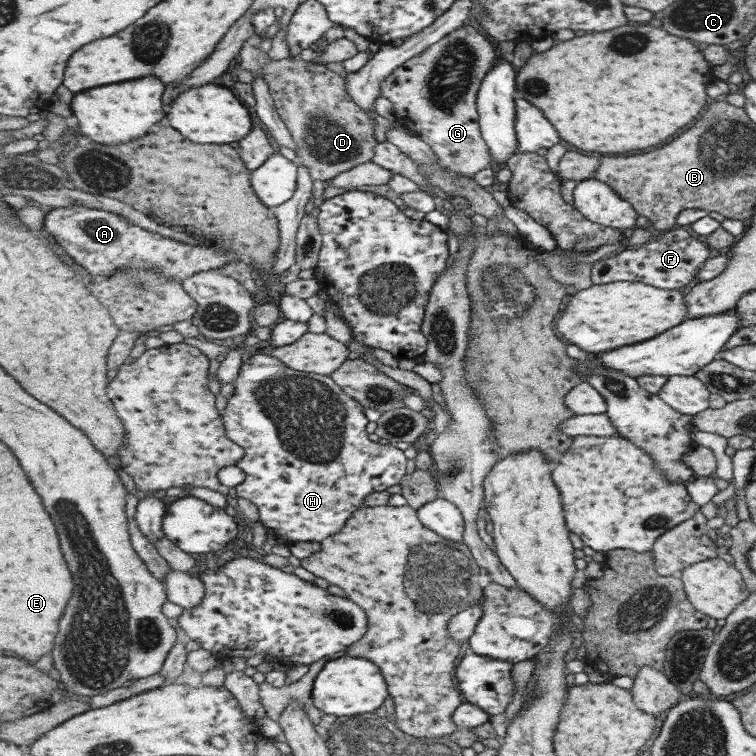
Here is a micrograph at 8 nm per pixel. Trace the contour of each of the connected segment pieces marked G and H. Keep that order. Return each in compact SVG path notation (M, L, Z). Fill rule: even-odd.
M471 21L395 69L393 74L383 80L381 87L381 94L392 103L399 124L431 146L437 156L438 166L466 178L475 178L475 174L481 170L492 168L492 155L480 130L477 103L481 84L499 60L498 48Z
M259 353L253 356L247 355L235 384L232 397L224 408L224 423L228 430L228 437L247 451L245 456L237 462L237 466L242 469L245 476L244 481L237 485L235 490L239 497L251 500L260 508L259 521L268 531L282 537L287 544L298 540L299 542L318 542L321 544L325 538L339 533L357 510L365 508L367 496L371 496L375 492L383 492L383 490L403 482L403 478L407 474L407 456L403 452L403 445L389 446L386 443L371 439L369 432L367 432L367 424L370 420L367 420L367 416L365 416L365 408L355 398L348 395L330 376L298 371L289 368L281 359L275 358L272 354Z

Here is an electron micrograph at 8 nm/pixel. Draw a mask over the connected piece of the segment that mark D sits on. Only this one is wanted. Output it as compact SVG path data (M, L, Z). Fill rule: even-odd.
M253 34L243 50L239 67L249 70L261 80L269 83L269 93L273 95L281 119L297 141L295 154L304 166L311 169L314 180L331 180L338 174L366 164L375 156L375 126L369 114L353 101L347 90L347 79L332 72L325 65L305 59L269 59L260 48L261 37Z

